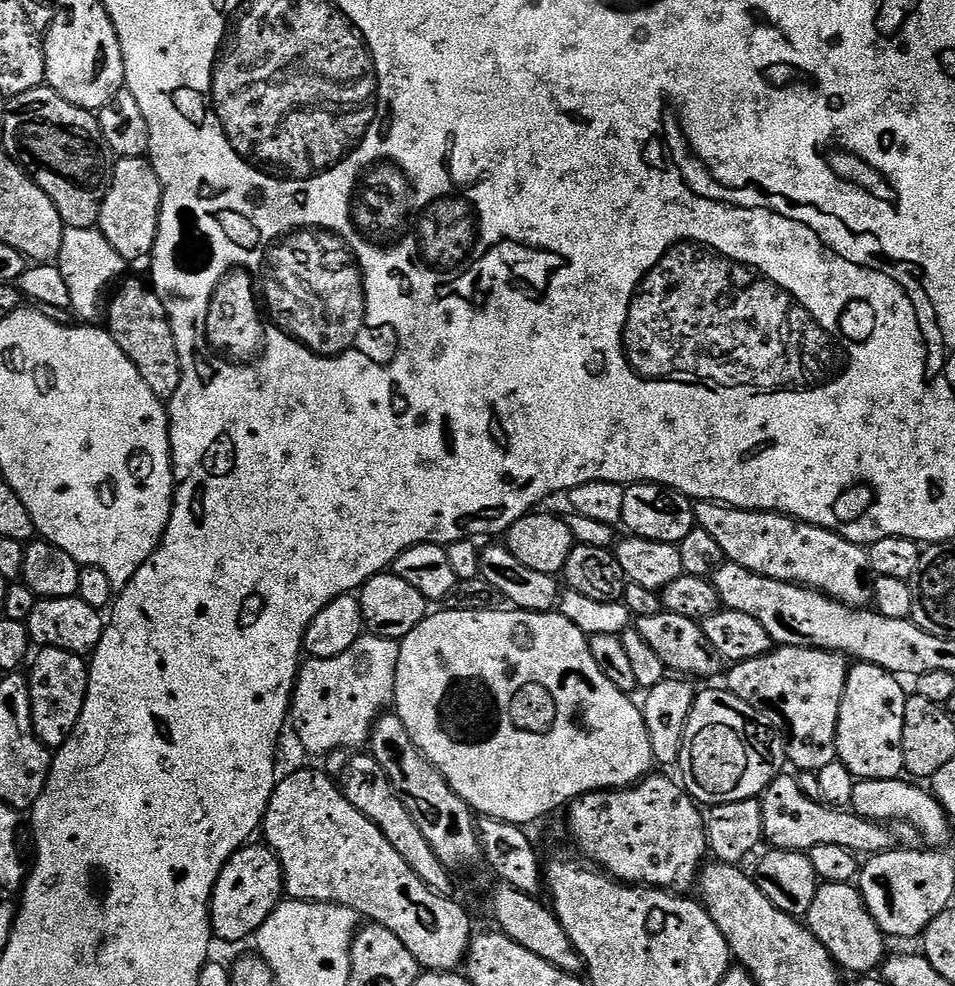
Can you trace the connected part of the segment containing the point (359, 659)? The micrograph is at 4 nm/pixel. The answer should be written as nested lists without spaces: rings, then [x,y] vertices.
[[[365,634],[346,650],[346,654],[338,654],[338,658],[325,660],[305,659],[300,671],[296,673],[296,686],[292,694],[290,709],[290,728],[296,731],[300,744],[312,756],[323,758],[330,752],[341,750],[360,750],[369,743],[372,728],[380,719],[384,708],[393,703],[396,695],[396,671],[398,670],[398,654],[400,645],[394,640],[383,640],[381,636]]]

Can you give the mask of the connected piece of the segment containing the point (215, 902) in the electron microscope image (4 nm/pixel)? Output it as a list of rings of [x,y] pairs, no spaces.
[[[249,843],[239,848],[224,864],[222,874],[212,891],[212,935],[217,941],[236,944],[239,940],[255,937],[256,932],[282,903],[284,875],[278,858],[263,843]]]

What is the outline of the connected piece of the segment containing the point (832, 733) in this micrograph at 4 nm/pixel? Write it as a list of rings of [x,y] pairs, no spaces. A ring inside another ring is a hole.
[[[777,647],[764,656],[732,664],[728,672],[727,691],[734,693],[746,706],[754,706],[760,715],[776,729],[784,742],[787,763],[800,772],[820,772],[822,766],[830,766],[838,757],[836,754],[836,731],[838,710],[842,706],[842,694],[850,664],[839,652],[823,652],[821,648]]]

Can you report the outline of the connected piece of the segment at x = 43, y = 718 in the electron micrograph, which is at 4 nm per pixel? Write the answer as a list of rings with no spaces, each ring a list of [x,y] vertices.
[[[40,648],[31,661],[31,668],[32,672],[27,673],[27,678],[34,730],[45,746],[55,750],[68,741],[73,726],[82,714],[82,706],[88,693],[88,664],[85,657],[76,656],[72,652],[57,648]]]

